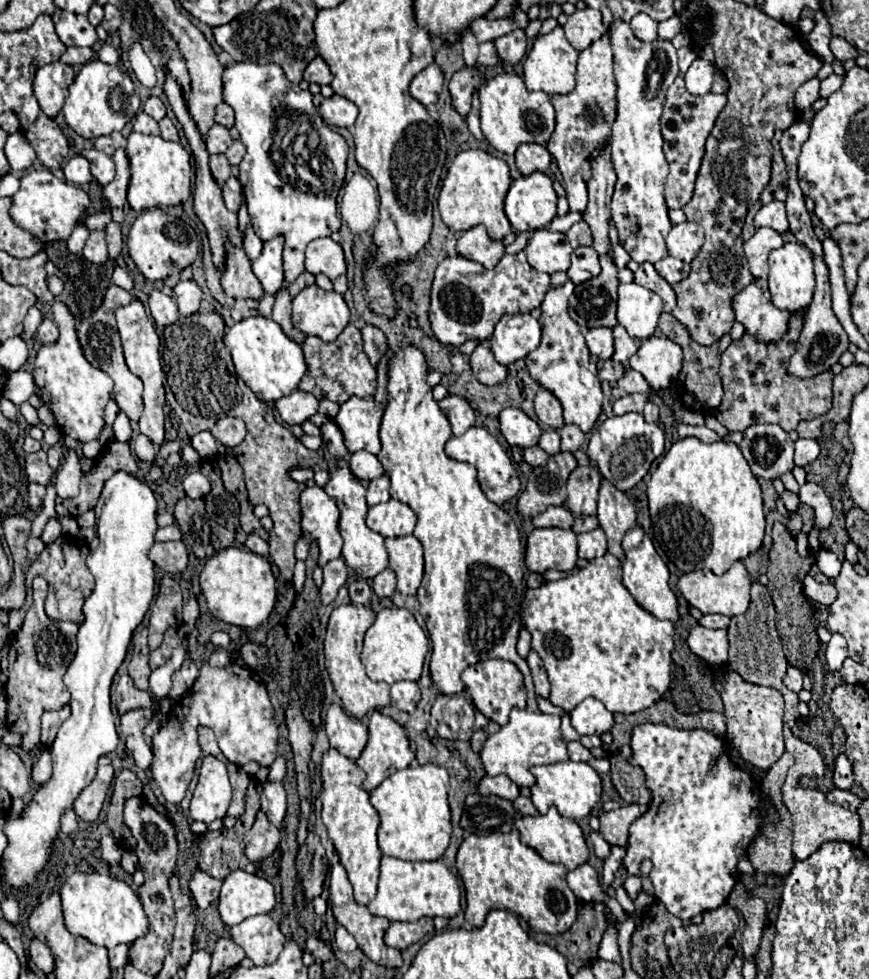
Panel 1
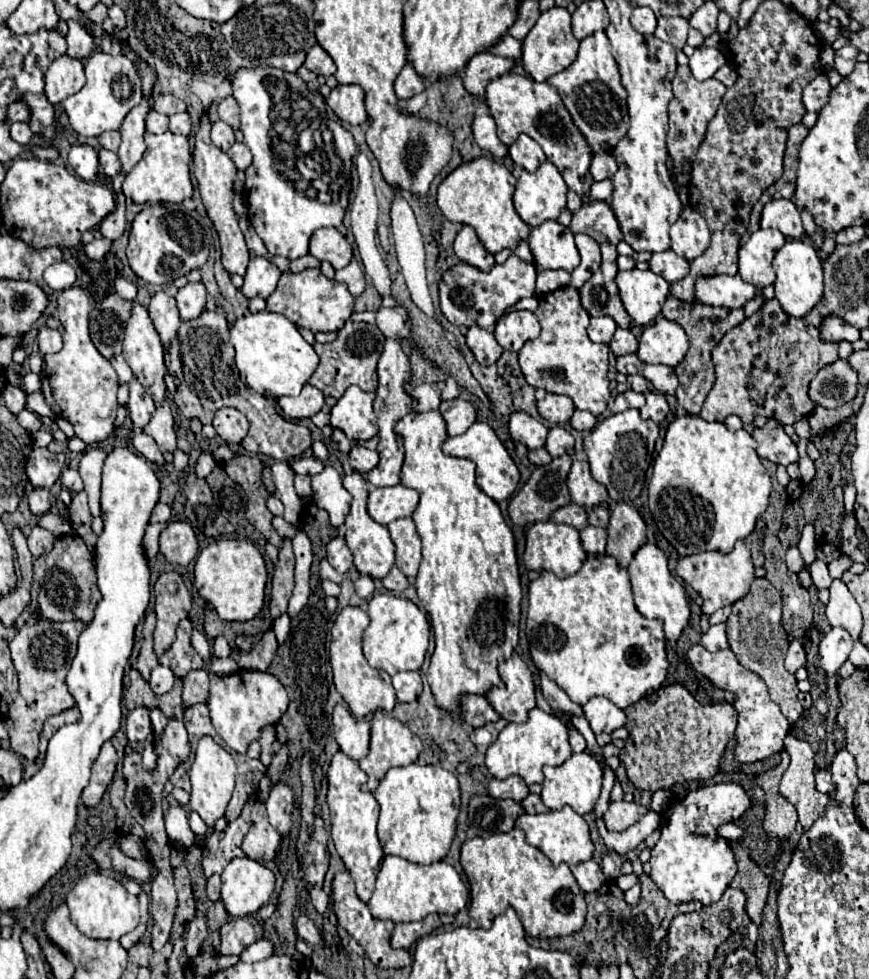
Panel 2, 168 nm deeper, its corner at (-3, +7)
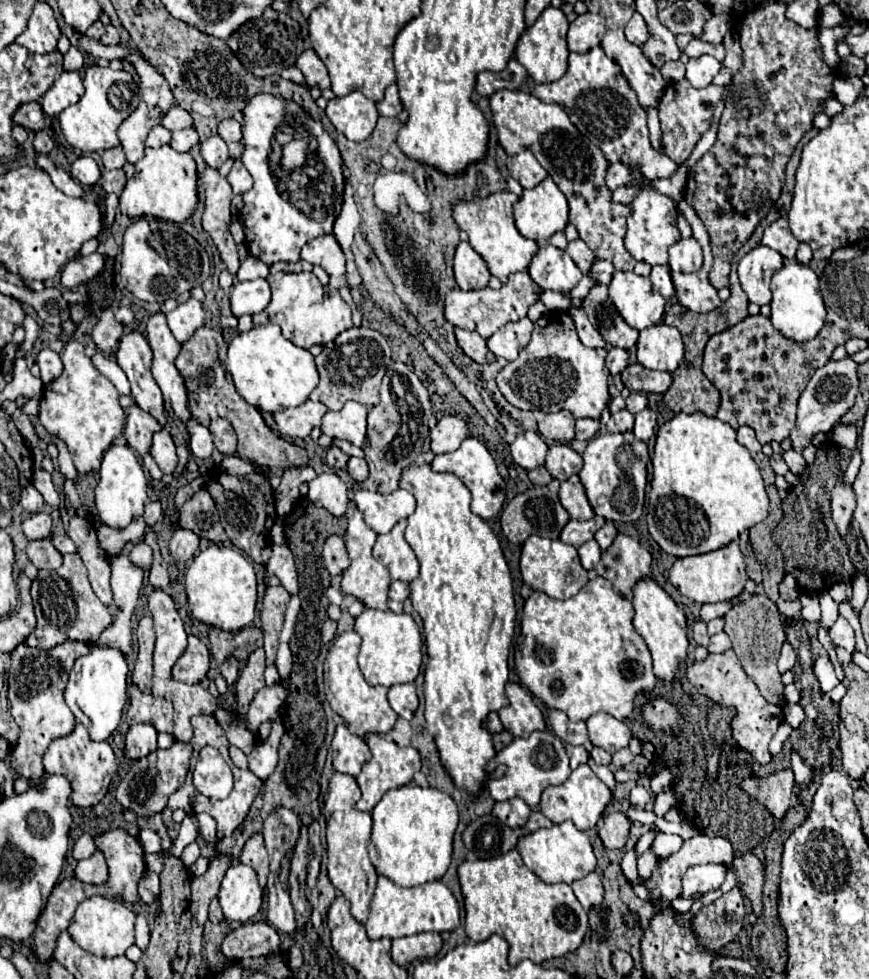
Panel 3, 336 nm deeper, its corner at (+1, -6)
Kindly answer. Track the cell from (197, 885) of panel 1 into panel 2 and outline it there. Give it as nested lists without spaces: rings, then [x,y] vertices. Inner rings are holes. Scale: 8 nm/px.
[[[213,874],[213,876],[207,880],[207,896],[209,896],[211,902],[217,902],[217,900],[219,900],[219,888],[221,888],[219,874]]]

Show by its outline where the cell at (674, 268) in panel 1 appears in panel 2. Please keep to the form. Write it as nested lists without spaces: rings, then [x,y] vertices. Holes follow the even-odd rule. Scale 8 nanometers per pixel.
[[[673,250],[655,252],[649,260],[649,268],[655,274],[661,274],[669,284],[679,282],[689,274],[689,262],[683,256],[677,256]]]

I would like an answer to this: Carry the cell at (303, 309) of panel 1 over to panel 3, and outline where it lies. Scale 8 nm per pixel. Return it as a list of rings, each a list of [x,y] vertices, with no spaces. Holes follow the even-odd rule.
[[[275,273],[267,277],[271,285],[271,303],[253,315],[253,325],[267,325],[275,323],[281,327],[283,335],[297,347],[309,349],[313,345],[329,343],[339,333],[349,329],[351,323],[351,309],[341,299],[339,289],[333,285],[321,285],[313,273]]]

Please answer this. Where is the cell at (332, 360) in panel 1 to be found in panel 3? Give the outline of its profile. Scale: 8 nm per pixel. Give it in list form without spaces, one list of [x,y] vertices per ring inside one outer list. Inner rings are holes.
[[[351,327],[343,331],[333,343],[329,343],[315,357],[321,381],[317,389],[313,389],[309,399],[327,405],[329,411],[341,411],[341,407],[349,399],[371,409],[375,407],[375,403],[379,403],[379,385],[389,363],[391,363],[391,349],[381,333],[367,327]]]

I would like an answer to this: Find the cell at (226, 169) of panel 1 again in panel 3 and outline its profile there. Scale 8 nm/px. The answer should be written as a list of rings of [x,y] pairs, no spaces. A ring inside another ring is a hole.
[[[205,169],[201,175],[203,189],[205,189],[205,209],[203,209],[203,229],[211,235],[227,271],[237,275],[239,271],[239,255],[237,245],[229,233],[231,223],[231,199],[233,191],[225,177],[219,175],[217,169]]]

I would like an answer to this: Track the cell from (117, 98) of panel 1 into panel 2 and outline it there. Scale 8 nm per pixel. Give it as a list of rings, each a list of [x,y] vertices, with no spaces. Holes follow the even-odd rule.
[[[93,52],[85,62],[85,76],[87,76],[85,86],[77,94],[69,96],[63,102],[63,108],[65,108],[65,114],[69,118],[71,128],[81,136],[101,136],[107,130],[119,130],[125,114],[141,102],[141,80],[139,80],[139,74],[135,70],[135,64],[123,54],[113,56],[113,54],[105,54],[105,52]]]

